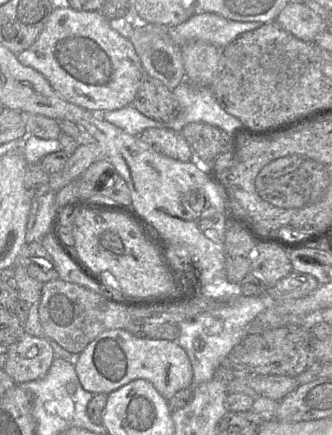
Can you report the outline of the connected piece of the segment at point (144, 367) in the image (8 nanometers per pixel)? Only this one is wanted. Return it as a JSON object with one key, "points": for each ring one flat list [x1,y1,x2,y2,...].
{"points":[[125,329,100,333,75,357,74,367,82,388,93,394,109,394,131,381,144,379,169,400,176,392,193,383,190,360,177,341,141,338]]}

